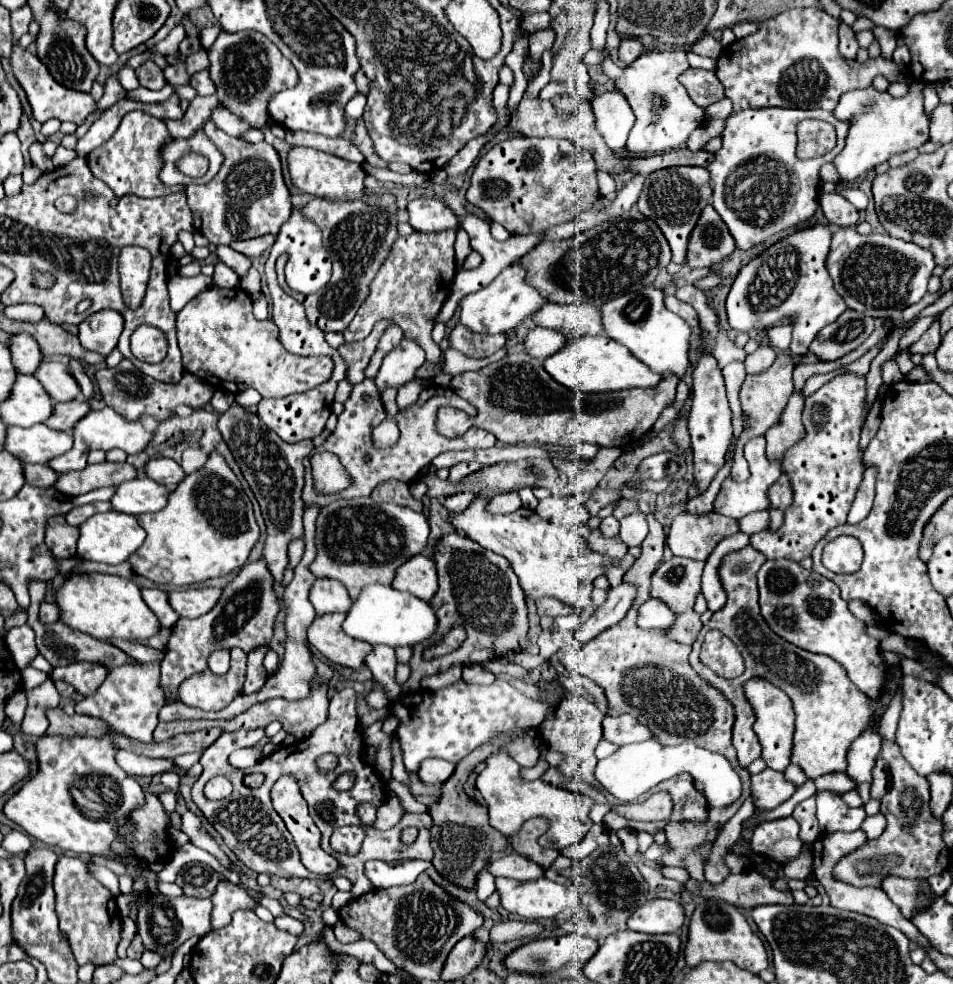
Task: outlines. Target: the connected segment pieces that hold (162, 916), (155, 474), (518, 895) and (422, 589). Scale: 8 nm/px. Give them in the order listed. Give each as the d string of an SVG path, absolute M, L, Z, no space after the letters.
M158 893L138 911L138 935L142 937L142 943L146 949L156 951L164 959L168 953L172 953L190 937L204 937L212 929L210 913L212 913L210 899L194 899L194 897L170 899Z
M150 459L146 465L146 475L168 489L174 489L186 477L184 469L174 459Z
M496 877L494 883L496 889L500 891L502 905L510 913L520 915L528 921L552 919L558 913L562 913L570 903L568 889L546 877L536 881L524 881L524 883Z
M416 555L396 571L392 587L396 587L398 591L412 593L424 601L430 601L438 591L436 565L432 563L432 559Z

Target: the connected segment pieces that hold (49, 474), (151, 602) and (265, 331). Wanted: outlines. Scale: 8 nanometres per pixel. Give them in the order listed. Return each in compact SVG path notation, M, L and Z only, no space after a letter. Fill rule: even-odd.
M24 465L24 475L34 487L52 487L58 479L56 471L52 471L48 465Z
M160 587L142 589L142 599L154 611L154 615L160 619L162 627L170 627L178 621L180 615L168 605L168 593L164 589L160 589Z
M208 287L178 313L176 327L184 371L210 385L216 379L218 387L228 391L252 387L262 397L288 397L292 393L304 393L332 375L330 357L290 355L278 339L276 325L270 319L258 321L254 317L250 295L242 289Z

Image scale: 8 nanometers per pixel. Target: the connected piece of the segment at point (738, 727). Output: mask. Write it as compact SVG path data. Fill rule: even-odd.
M750 545L724 557L724 563L720 567L720 579L722 579L722 585L728 593L728 601L702 627L698 639L692 645L690 665L698 671L698 663L700 663L698 657L700 657L702 639L710 629L720 629L722 633L726 633L744 655L746 671L742 673L742 677L722 679L722 677L716 677L712 671L698 673L702 679L706 679L714 687L718 687L736 707L732 745L738 753L740 767L746 769L752 761L756 761L760 757L760 741L752 729L756 715L746 701L742 685L754 677L764 677L772 685L782 689L788 697L792 697L792 689L794 689L792 707L796 713L796 733L793 736L791 763L802 767L810 779L816 779L816 777L826 775L826 773L846 771L846 751L848 751L850 743L858 735L862 735L874 723L874 719L880 719L884 715L884 711L888 709L888 705L860 693L860 689L856 689L856 685L852 685L852 681L848 679L846 669L840 663L836 663L832 657L816 655L816 653L798 649L796 645L790 645L786 639L772 633L772 629L766 625L764 617L760 615L760 607L758 607L756 571L760 569L760 565L764 561L766 561L766 557L762 553L756 553ZM740 559L746 565L744 573L734 571L734 567L738 565ZM766 669L768 669L768 675L766 675Z

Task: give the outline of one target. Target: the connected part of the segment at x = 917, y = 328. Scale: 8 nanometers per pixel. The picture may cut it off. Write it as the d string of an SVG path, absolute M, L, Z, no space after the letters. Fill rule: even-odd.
M922 317L920 321L916 321L902 337L900 337L900 343L898 343L898 349L908 349L928 327L930 327L930 323L932 323L932 319L934 317Z

